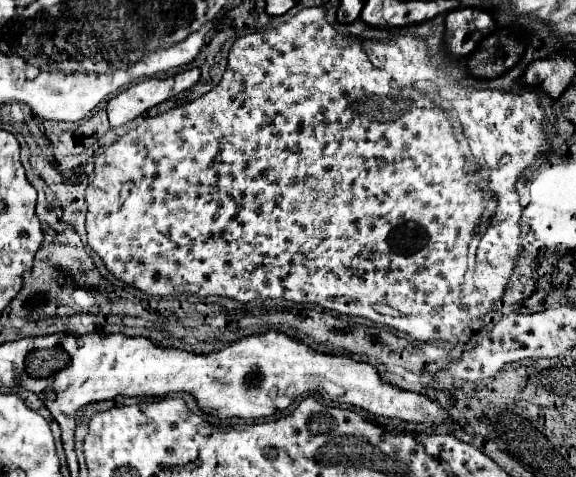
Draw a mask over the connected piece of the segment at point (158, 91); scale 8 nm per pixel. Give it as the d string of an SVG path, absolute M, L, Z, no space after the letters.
M192 68L192 70L180 72L172 78L164 78L164 80L150 78L150 80L132 84L130 88L122 90L120 94L116 94L114 98L108 100L106 112L108 112L110 126L118 128L118 126L126 124L128 120L138 118L148 108L192 88L198 80L200 80L200 70Z

